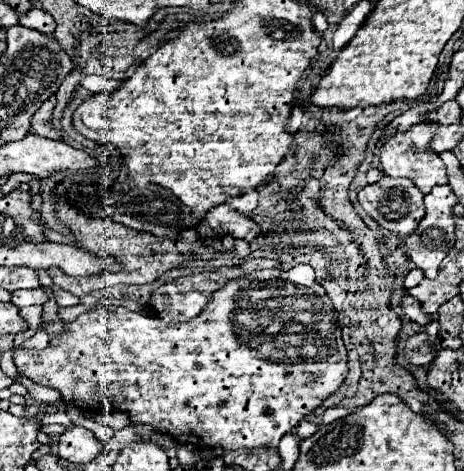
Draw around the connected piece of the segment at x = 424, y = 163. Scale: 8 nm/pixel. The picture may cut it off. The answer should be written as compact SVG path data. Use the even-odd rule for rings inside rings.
M422 122L422 124L416 124L414 128L410 128L408 132L400 134L400 140L396 140L396 136L388 136L380 148L380 164L382 164L384 174L386 176L406 176L424 194L428 194L438 184L446 184L448 178L446 178L444 162L440 160L440 156L436 152L430 152L430 140L438 132L438 128L440 128L440 124Z

